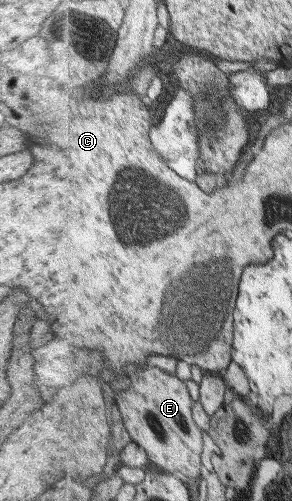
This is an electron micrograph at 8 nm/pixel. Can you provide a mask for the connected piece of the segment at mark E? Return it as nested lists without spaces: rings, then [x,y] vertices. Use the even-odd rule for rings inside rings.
[[[157,367],[136,370],[129,391],[117,395],[118,411],[132,442],[147,451],[150,466],[184,474],[190,481],[201,477],[204,431],[193,421],[193,399],[185,381]]]

